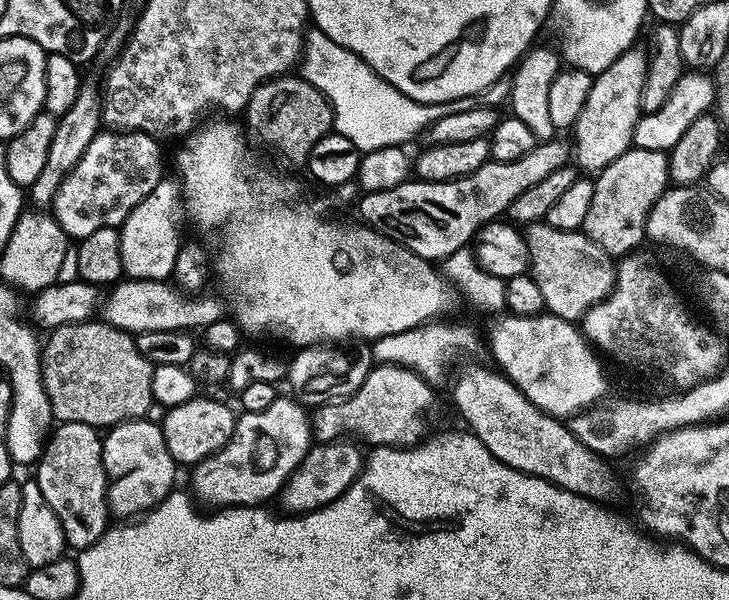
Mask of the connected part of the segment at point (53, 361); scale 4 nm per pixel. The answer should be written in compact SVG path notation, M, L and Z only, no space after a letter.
M89 322L62 326L49 336L52 337L42 348L44 385L50 398L52 415L60 424L81 424L97 430L111 430L149 415L148 411L154 408L154 366L138 350L136 337L132 333L103 322Z

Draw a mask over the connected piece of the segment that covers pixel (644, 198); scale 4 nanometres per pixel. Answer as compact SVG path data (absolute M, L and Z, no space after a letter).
M633 147L618 162L604 169L595 177L594 202L582 229L606 254L613 258L631 256L640 243L645 243L650 210L663 198L670 187L668 156L654 150Z

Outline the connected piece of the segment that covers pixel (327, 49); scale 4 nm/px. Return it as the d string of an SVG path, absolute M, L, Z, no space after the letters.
M313 27L304 41L304 59L298 65L299 75L330 102L336 119L335 131L345 136L361 154L387 148L403 148L420 138L428 127L450 115L464 114L477 108L473 98L462 98L449 104L419 104L386 82L358 54L338 46L334 38Z

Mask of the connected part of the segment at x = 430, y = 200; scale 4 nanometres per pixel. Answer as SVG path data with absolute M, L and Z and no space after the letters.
M561 140L537 143L536 148L518 162L490 162L461 180L445 184L409 182L398 186L398 190L386 190L386 194L367 194L358 204L359 219L416 256L429 262L443 262L465 251L485 226L507 217L514 202L518 202L526 190L538 186L538 182L554 174L554 170L562 170L569 163L569 145L567 148Z

